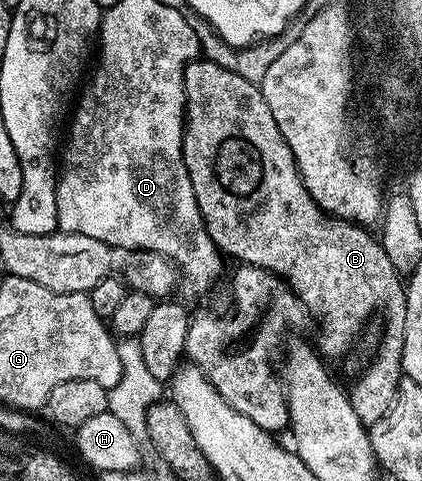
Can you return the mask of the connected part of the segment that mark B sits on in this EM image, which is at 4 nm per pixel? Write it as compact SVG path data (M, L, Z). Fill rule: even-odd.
M205 57L195 59L193 63L186 67L186 117L182 132L182 156L184 157L184 165L190 174L192 189L196 193L198 208L202 214L202 219L206 222L206 232L212 237L214 244L223 256L230 258L231 255L232 258L238 259L234 261L242 265L263 267L286 280L287 285L294 290L294 294L298 296L298 300L301 301L307 312L313 318L315 315L322 322L322 336L319 337L318 343L316 342L316 347L327 360L344 354L353 345L354 338L361 333L362 326L369 321L370 314L374 310L382 311L383 317L386 318L386 328L382 331L382 344L379 345L378 352L375 353L374 360L370 363L370 368L351 387L348 387L350 404L352 409L356 409L356 417L360 417L360 421L367 425L380 421L380 417L384 417L384 413L388 413L388 409L394 403L394 398L398 392L398 383L404 377L402 374L402 354L404 353L404 325L406 324L404 279L400 272L393 267L392 261L388 259L381 242L375 236L373 239L366 232L369 230L365 226L351 223L348 219L335 219L333 214L327 213L315 203L314 198L307 191L301 175L298 174L298 165L294 161L294 154L290 152L289 145L284 141L284 137L276 125L276 117L272 117L272 109L268 109L268 101L264 101L261 86L257 82L245 80L244 77L214 64L212 60Z

